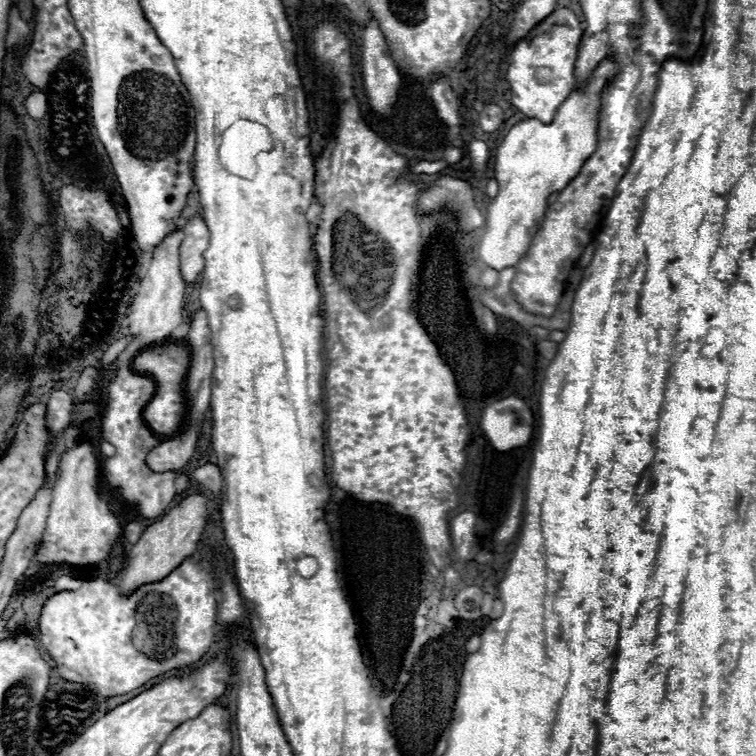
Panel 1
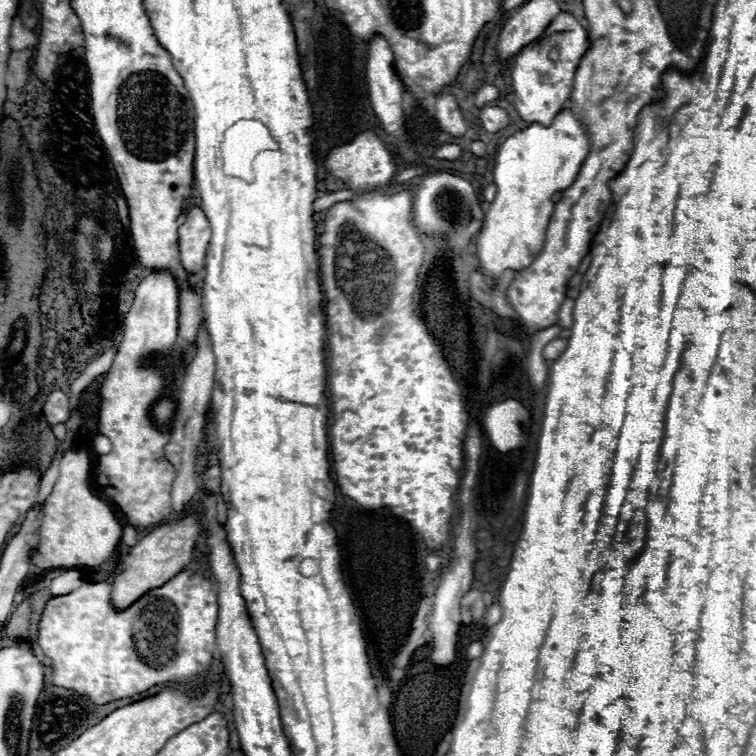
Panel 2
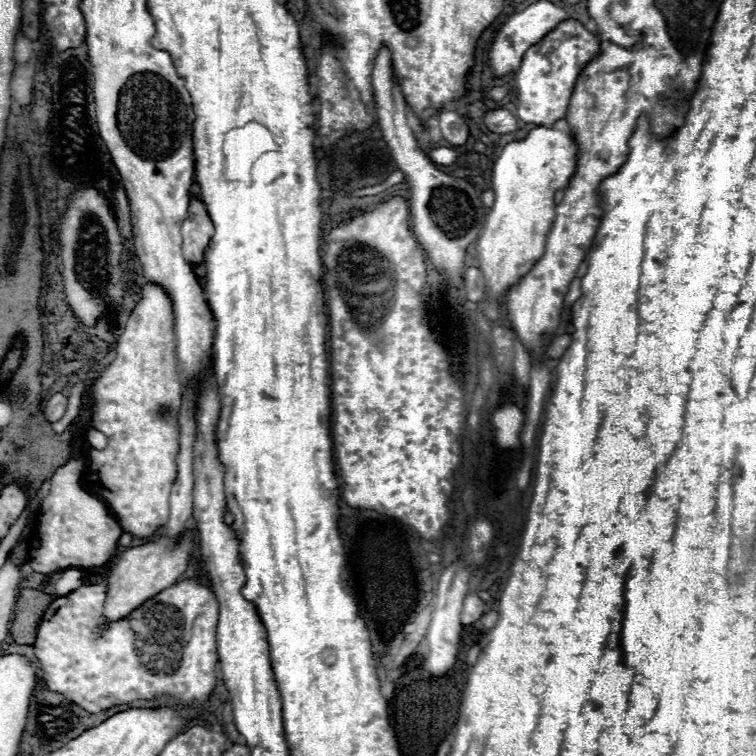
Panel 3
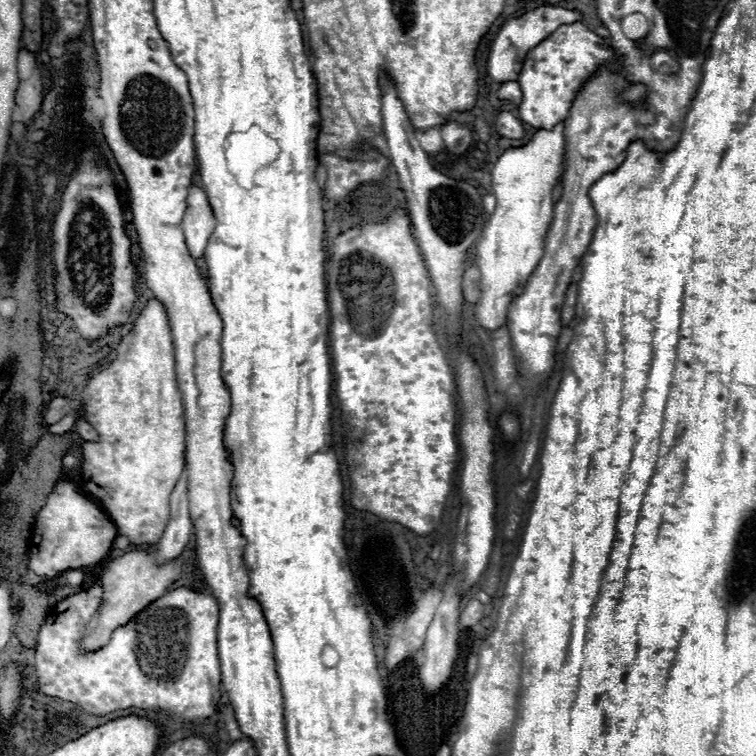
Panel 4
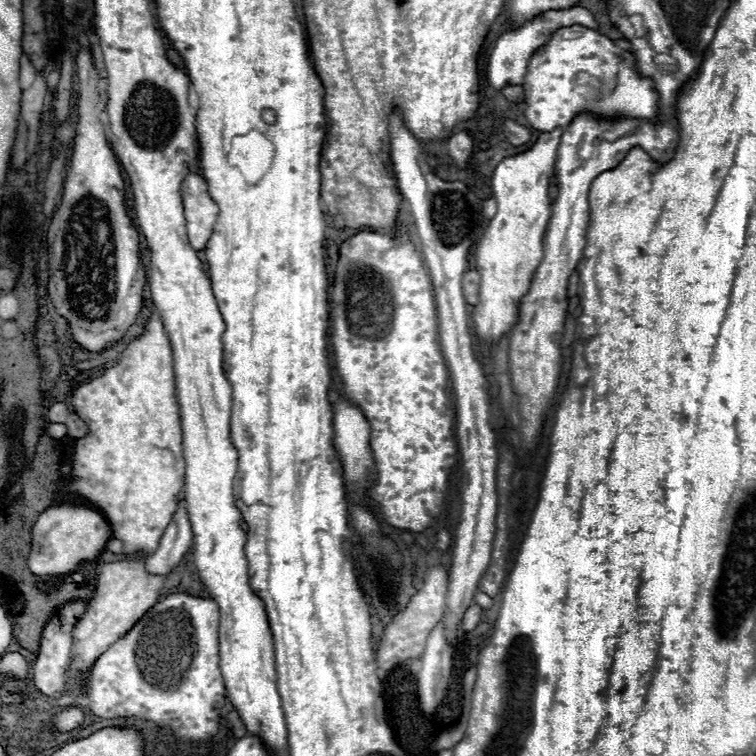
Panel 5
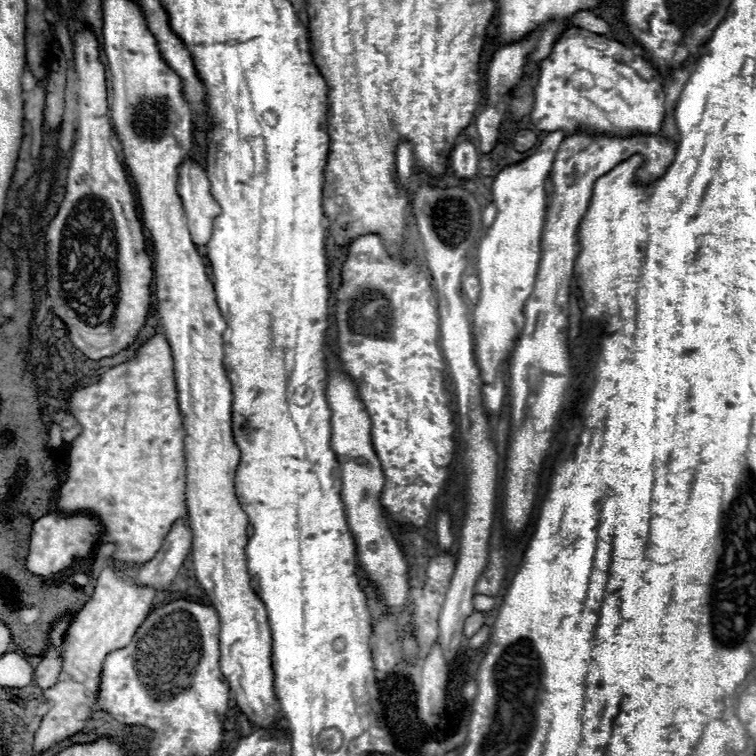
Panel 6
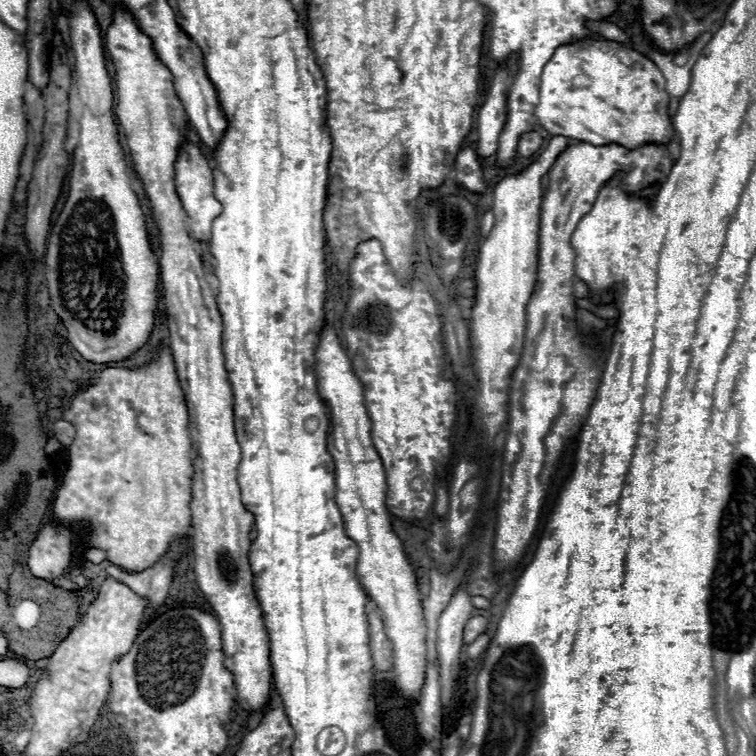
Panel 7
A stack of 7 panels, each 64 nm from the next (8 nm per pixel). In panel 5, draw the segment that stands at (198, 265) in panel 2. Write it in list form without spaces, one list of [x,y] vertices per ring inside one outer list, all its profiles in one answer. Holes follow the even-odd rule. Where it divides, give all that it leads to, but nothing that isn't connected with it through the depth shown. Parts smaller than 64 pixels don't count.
[[[190,172],[184,178],[182,198],[190,246],[194,246],[194,250],[204,250],[218,216],[218,206],[208,194],[206,180],[196,172]]]

